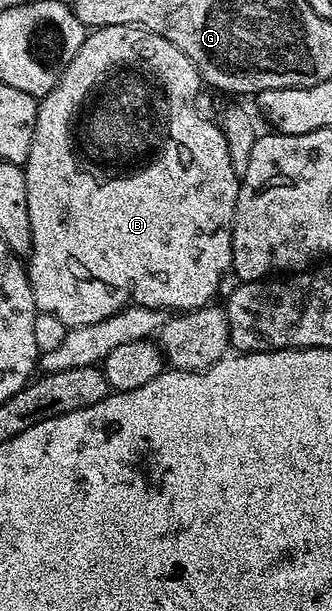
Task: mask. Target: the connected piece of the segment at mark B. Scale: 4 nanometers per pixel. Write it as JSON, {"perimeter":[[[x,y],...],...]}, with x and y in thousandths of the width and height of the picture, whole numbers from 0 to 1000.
{"perimeter":[[[301,43],[265,54],[259,65],[250,67],[244,79],[232,85],[232,92],[220,92],[220,98],[208,98],[208,105],[196,111],[190,123],[172,131],[172,137],[123,162],[117,182],[105,191],[105,209],[93,221],[87,255],[75,267],[75,301],[81,303],[81,319],[87,321],[87,373],[93,375],[93,412],[78,424],[75,440],[87,465],[99,471],[99,491],[114,512],[172,517],[172,524],[184,524],[184,530],[196,530],[211,537],[217,534],[253,534],[256,530],[292,530],[304,524],[349,514],[352,509],[386,499],[398,489],[404,499],[458,501],[464,507],[497,507],[506,511],[602,507],[608,501],[633,501],[651,493],[648,480],[657,478],[660,466],[672,462],[672,448],[693,450],[699,447],[702,393],[696,388],[702,386],[705,342],[714,336],[723,286],[708,283],[702,268],[690,262],[690,242],[684,241],[684,229],[672,221],[669,211],[651,201],[645,206],[599,182],[599,173],[587,169],[599,160],[599,141],[605,142],[599,113],[587,110],[581,98],[569,98],[569,92],[557,92],[557,85],[545,85],[545,79],[533,79],[509,65],[497,65],[446,49],[431,49],[419,43]]]}

